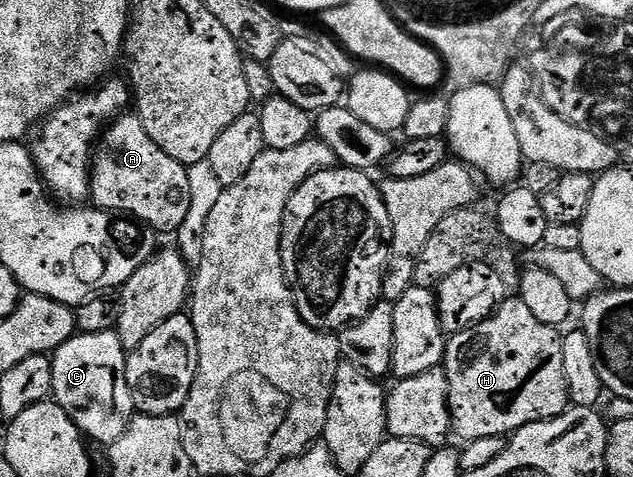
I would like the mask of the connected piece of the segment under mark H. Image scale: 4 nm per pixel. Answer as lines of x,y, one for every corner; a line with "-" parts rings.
518,295
509,296
502,304
498,305
490,316
484,321
479,321
477,325
471,325
469,329
463,329
460,333
451,334
447,338
444,347
444,364
442,366
444,374
446,375
446,383
448,384
448,406
450,407
450,415
452,416
452,432
458,438
461,437
461,442
467,443
474,439
486,439
487,437
503,437
507,438
509,435
516,432
516,430
526,427
535,421
549,421
552,417
557,417
558,414
563,413
565,409
569,408
570,402
568,400
568,388
566,387
566,370
562,368
562,343
564,342
561,330
555,325
547,325
546,323
538,323
538,319
534,319
534,314
530,312
530,307
526,307
526,303
522,303
522,299

